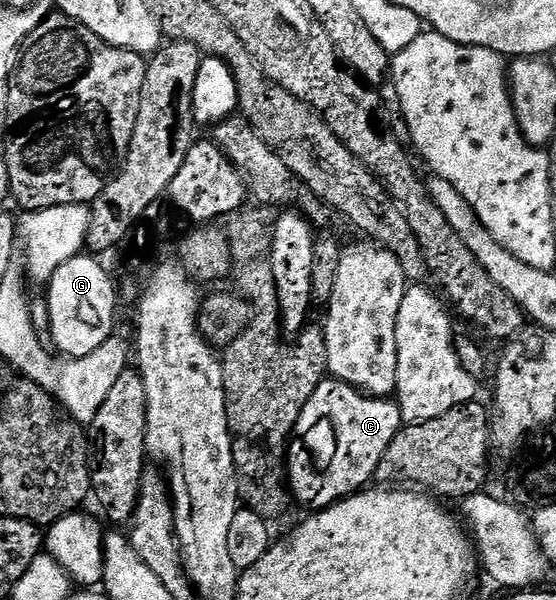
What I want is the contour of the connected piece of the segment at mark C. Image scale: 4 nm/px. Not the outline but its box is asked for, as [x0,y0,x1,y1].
[287,376,402,512]

